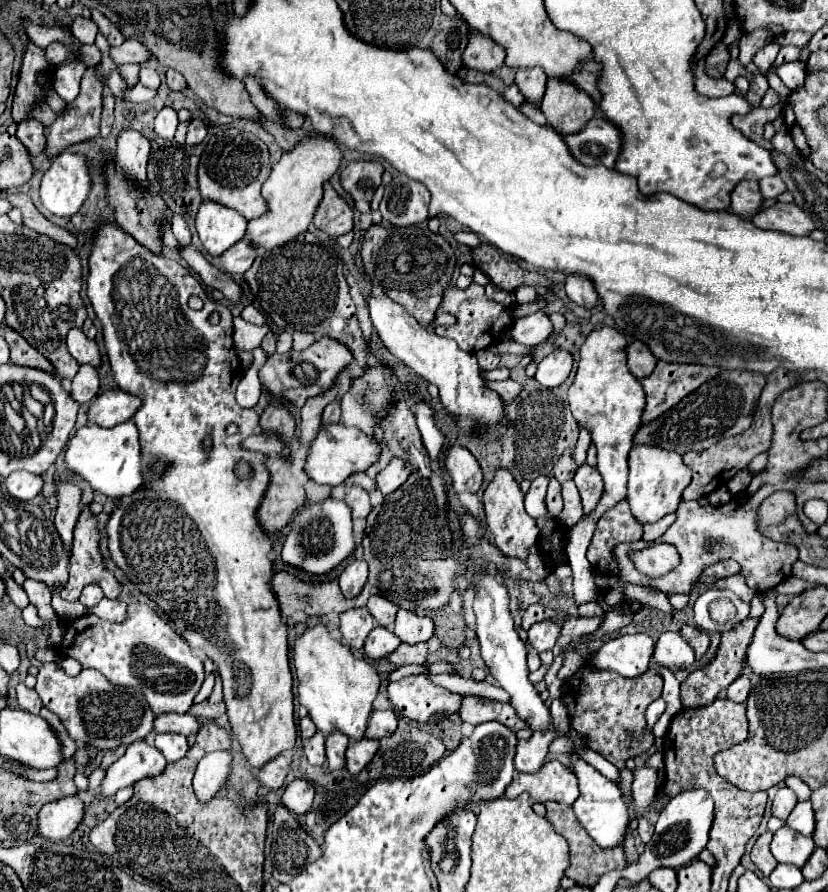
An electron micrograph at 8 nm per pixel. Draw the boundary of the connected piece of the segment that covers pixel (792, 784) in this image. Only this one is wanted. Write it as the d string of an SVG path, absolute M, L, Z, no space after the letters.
M788 777L784 783L786 783L794 793L796 793L798 801L806 801L806 799L810 799L812 791L810 791L810 789L800 781L800 779L796 779L796 777Z

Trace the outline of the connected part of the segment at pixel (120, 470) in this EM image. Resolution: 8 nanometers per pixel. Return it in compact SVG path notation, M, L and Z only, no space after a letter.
M126 421L112 429L104 429L98 425L80 427L66 443L64 469L70 475L78 475L80 479L84 479L94 491L104 493L112 499L132 495L132 491L136 491L144 483L136 425L132 421Z

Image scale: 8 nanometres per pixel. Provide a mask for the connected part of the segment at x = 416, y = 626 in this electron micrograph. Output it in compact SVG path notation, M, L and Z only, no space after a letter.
M398 609L394 621L394 633L404 643L420 643L428 641L434 635L434 621L428 615L418 615L414 611Z

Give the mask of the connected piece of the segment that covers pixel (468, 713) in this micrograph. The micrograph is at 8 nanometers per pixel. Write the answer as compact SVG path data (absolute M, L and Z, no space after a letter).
M464 697L464 705L460 707L460 719L472 725L480 725L486 721L498 721L506 727L512 727L512 731L528 727L522 719L516 717L512 707L508 703L498 703L498 701L488 701L480 697Z

